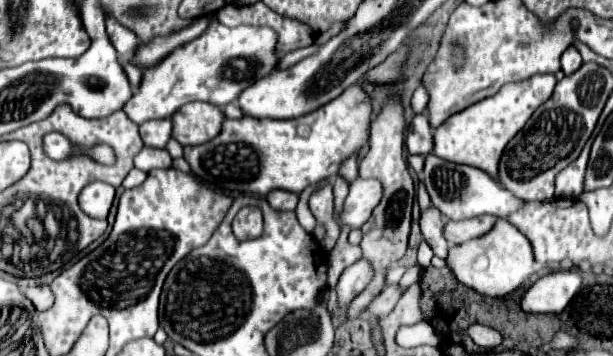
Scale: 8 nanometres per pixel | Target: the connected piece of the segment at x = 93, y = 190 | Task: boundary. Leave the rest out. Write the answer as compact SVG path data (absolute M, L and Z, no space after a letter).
M90 182L78 198L78 204L84 214L92 218L106 218L114 200L114 188L106 182Z

